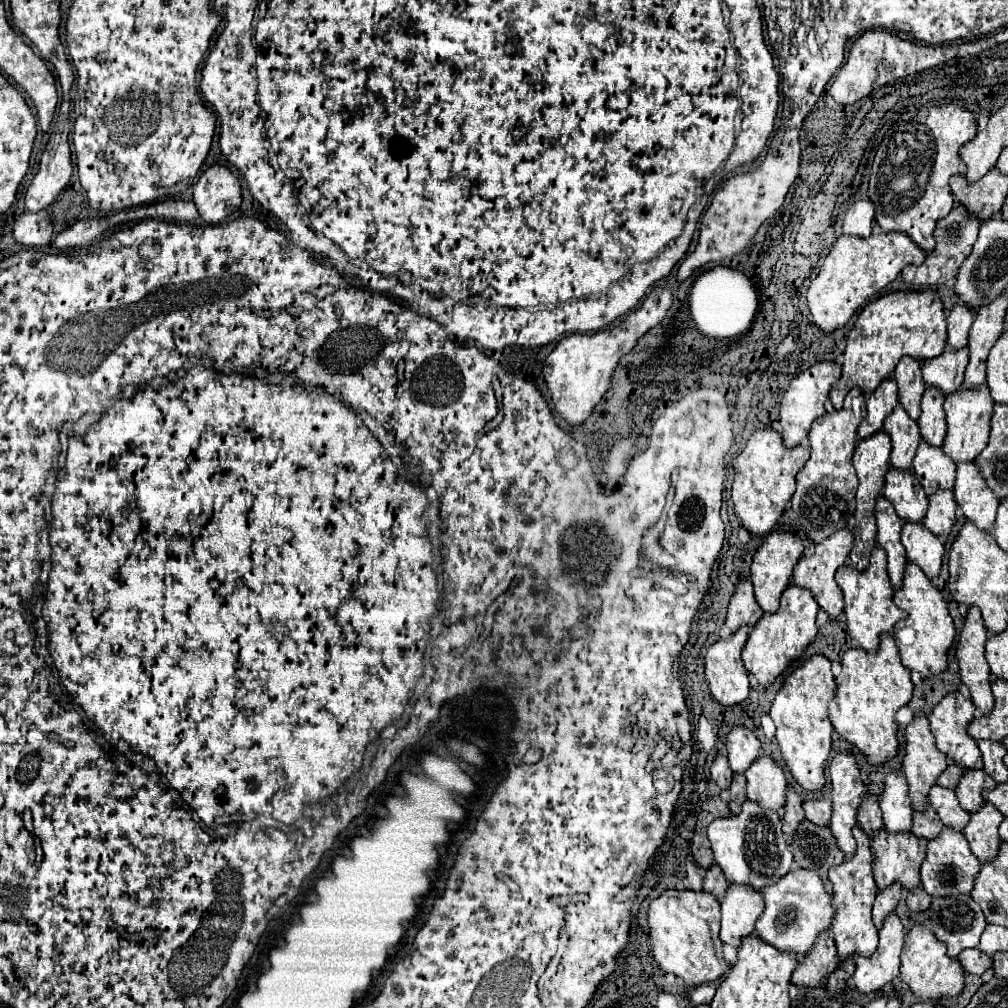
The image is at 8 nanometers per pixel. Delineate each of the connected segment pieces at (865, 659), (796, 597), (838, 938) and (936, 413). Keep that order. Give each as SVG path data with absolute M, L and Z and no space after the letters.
M882 634L876 654L864 652L862 648L846 650L842 674L836 678L836 696L830 702L830 722L834 730L872 766L882 766L898 754L896 712L910 702L914 692L910 672L902 666L898 654L896 642L888 634Z
M790 584L782 598L780 598L780 608L776 614L764 614L760 622L752 628L752 634L742 650L742 662L744 668L762 684L770 686L794 660L798 660L804 650L812 644L816 638L816 614L818 614L818 604L814 596L804 590L796 588Z
M858 826L854 828L854 838L858 842L858 850L854 858L844 860L840 866L830 868L830 882L834 886L832 900L838 906L830 934L836 942L840 962L844 962L848 956L854 956L854 954L868 958L876 952L876 946L878 946L878 930L874 928L874 922L870 916L870 910L872 910L872 904L878 892L876 882L874 882L874 872L872 872L874 856L870 850L870 838Z
M928 388L922 396L922 416L918 418L918 428L922 440L930 446L942 446L946 436L946 416L944 416L944 396L936 388Z

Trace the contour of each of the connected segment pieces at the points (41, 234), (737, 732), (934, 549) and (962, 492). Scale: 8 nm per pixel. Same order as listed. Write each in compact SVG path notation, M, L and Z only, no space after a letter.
M46 210L24 212L14 222L14 238L26 248L40 248L52 240L52 224Z
M742 726L732 728L732 732L726 738L726 748L732 770L740 774L744 774L752 766L752 762L756 762L756 758L762 754L760 740Z
M906 522L902 528L902 544L910 562L920 566L920 570L932 580L940 574L944 546L942 542L924 528L924 524Z
M974 462L958 464L954 498L956 498L958 506L962 508L962 514L966 520L970 520L972 524L976 524L976 528L980 528L984 532L992 530L998 500L984 484Z

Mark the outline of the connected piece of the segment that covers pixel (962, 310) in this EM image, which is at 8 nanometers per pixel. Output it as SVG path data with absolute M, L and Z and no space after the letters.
M956 304L948 316L948 346L960 350L968 344L968 330L974 322L974 312L964 304Z

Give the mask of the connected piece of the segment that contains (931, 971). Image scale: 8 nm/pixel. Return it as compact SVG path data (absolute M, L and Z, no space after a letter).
M916 924L904 942L902 948L902 968L900 978L908 984L908 988L922 1000L942 1000L958 996L964 988L964 968L946 956L944 944L922 924Z

